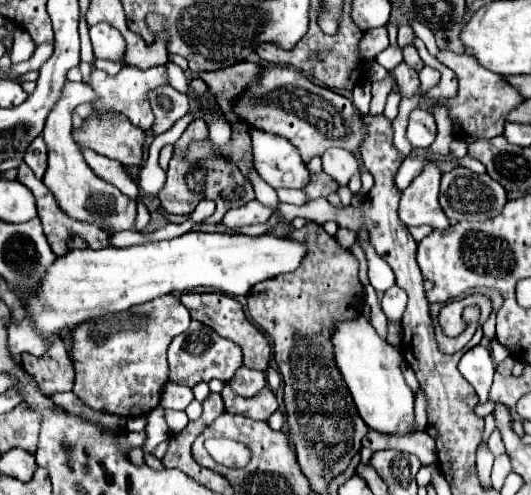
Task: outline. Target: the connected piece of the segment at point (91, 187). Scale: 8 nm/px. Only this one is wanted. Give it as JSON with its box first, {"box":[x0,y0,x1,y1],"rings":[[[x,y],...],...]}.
{"box":[43,81,137,233],"rings":[[[71,81],[65,83],[61,101],[57,101],[53,111],[49,113],[49,117],[45,121],[45,129],[43,129],[43,137],[45,137],[47,149],[49,149],[49,167],[43,177],[43,183],[53,193],[55,201],[59,203],[59,209],[65,215],[71,215],[71,219],[87,221],[101,229],[111,229],[113,233],[127,231],[127,229],[133,229],[133,225],[135,225],[135,217],[137,217],[135,201],[131,201],[127,195],[123,195],[111,183],[99,179],[93,173],[93,169],[87,165],[79,145],[71,137],[71,111],[79,103],[87,103],[87,101],[99,101],[99,95],[89,85],[71,83]]]}

